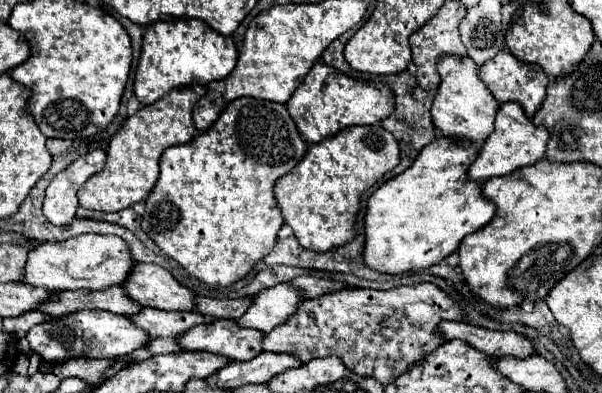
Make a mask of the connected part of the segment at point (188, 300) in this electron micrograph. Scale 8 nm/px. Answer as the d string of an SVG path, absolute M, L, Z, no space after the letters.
M137 264L129 282L123 284L127 294L141 306L159 310L193 310L195 294L181 286L171 272L157 264Z

